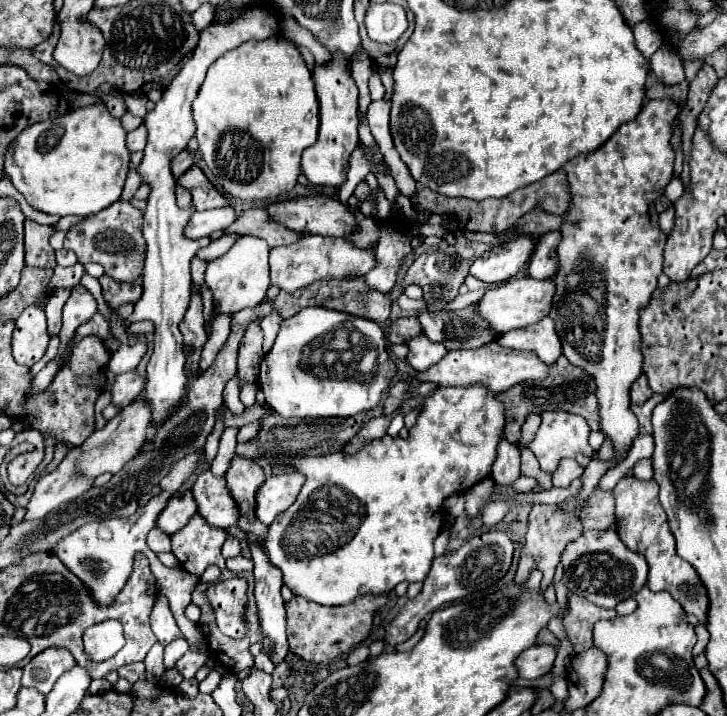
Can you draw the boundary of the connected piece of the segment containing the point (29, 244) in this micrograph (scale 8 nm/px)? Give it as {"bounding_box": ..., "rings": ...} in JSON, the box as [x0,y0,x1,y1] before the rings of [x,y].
{"bounding_box":[24,220,54,268],"rings":[[[33,220],[24,222],[24,249],[26,266],[38,266],[38,268],[54,268],[54,250],[48,244],[48,238],[54,234],[52,226],[40,226]]]}

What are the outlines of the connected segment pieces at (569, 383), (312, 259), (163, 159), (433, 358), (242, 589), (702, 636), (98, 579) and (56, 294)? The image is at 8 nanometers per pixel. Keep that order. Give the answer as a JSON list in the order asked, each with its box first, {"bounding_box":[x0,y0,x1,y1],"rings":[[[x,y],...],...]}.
[{"bounding_box":[498,356,600,444],"rings":[[[560,356],[550,366],[548,378],[538,380],[538,382],[520,382],[520,384],[500,392],[498,400],[502,400],[506,404],[506,430],[504,432],[506,432],[506,440],[510,444],[520,442],[520,430],[522,430],[522,424],[526,422],[526,416],[542,414],[544,410],[566,410],[566,412],[584,416],[592,430],[598,430],[598,426],[600,426],[596,384],[592,382],[592,378],[588,378],[588,374],[584,374],[584,370],[570,364],[564,356]]]},{"bounding_box":[270,234,376,292],"rings":[[[304,234],[298,242],[272,248],[270,250],[270,278],[272,284],[280,290],[292,292],[302,286],[308,286],[316,280],[330,280],[330,278],[354,278],[366,276],[370,268],[374,268],[376,258],[368,250],[360,250],[352,246],[352,242],[344,238],[328,238],[328,236],[312,236]]]},{"bounding_box":[110,6,280,428],"rings":[[[260,6],[248,10],[242,18],[236,22],[230,22],[228,26],[222,24],[210,24],[198,40],[198,46],[192,54],[192,58],[180,68],[176,78],[166,86],[162,100],[156,102],[154,110],[150,110],[144,118],[144,126],[148,128],[148,144],[144,148],[144,160],[138,166],[138,172],[142,174],[142,180],[152,186],[152,194],[148,198],[148,208],[144,212],[144,224],[142,232],[146,238],[146,262],[144,262],[144,292],[140,302],[136,302],[134,312],[126,320],[118,320],[118,312],[110,310],[110,330],[118,338],[122,338],[124,324],[132,322],[132,316],[138,316],[140,320],[152,320],[154,322],[154,346],[150,364],[146,366],[148,382],[144,400],[152,412],[150,426],[158,428],[172,410],[176,410],[184,398],[184,386],[188,382],[184,372],[184,354],[182,354],[182,334],[178,330],[178,322],[184,318],[184,312],[188,310],[190,302],[190,260],[196,256],[196,252],[204,246],[208,246],[210,238],[198,238],[192,240],[184,234],[184,228],[190,222],[192,208],[184,210],[178,208],[176,196],[174,196],[174,176],[170,172],[170,160],[180,154],[188,140],[196,134],[196,124],[192,118],[192,102],[198,94],[198,88],[206,76],[206,70],[212,62],[216,62],[224,52],[240,46],[246,40],[266,40],[270,36],[276,36],[280,32],[280,14],[276,14],[270,6]]]},{"bounding_box":[406,334,448,372],"rings":[[[424,334],[414,336],[414,338],[408,338],[406,340],[406,346],[408,346],[406,360],[418,372],[428,370],[436,362],[440,362],[444,358],[444,354],[448,352],[444,346],[440,346],[436,342],[430,342]]]},{"bounding_box":[206,578,248,640],"rings":[[[230,578],[210,586],[206,592],[208,602],[216,612],[218,628],[226,636],[236,640],[243,638],[247,631],[244,620],[248,604],[246,590],[248,590],[246,578]]]},{"bounding_box":[692,624,709,657],"rings":[[[700,624],[695,627],[695,632],[697,635],[697,643],[695,644],[692,655],[693,657],[699,655],[706,648],[706,645],[709,641],[709,632],[707,631],[704,624]]]},{"bounding_box":[52,452,200,606],"rings":[[[192,452],[184,456],[180,462],[176,462],[170,474],[160,482],[164,492],[148,500],[148,504],[136,510],[136,514],[128,518],[112,518],[112,520],[84,524],[80,526],[80,530],[66,536],[52,550],[60,558],[60,562],[64,562],[64,566],[68,566],[68,570],[72,570],[72,574],[76,574],[84,582],[84,586],[88,586],[88,590],[92,592],[92,600],[98,602],[98,606],[112,606],[112,600],[116,600],[116,594],[120,594],[120,590],[124,588],[132,572],[132,554],[138,550],[142,550],[144,554],[148,552],[148,546],[146,546],[148,530],[154,528],[156,516],[166,506],[166,502],[194,476],[198,468],[198,460],[200,460],[198,452]]]},{"bounding_box":[46,288,71,334],"rings":[[[58,288],[48,296],[46,302],[46,316],[48,316],[48,332],[58,334],[62,326],[62,306],[68,300],[71,291],[68,288]]]}]

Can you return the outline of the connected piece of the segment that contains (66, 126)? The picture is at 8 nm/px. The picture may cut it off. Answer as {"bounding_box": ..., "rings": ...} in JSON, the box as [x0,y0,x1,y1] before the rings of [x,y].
{"bounding_box":[4,104,130,216],"rings":[[[104,104],[70,110],[60,118],[32,124],[28,130],[18,134],[16,142],[8,148],[8,154],[4,154],[4,178],[8,178],[20,194],[24,194],[32,208],[58,216],[96,214],[120,200],[128,168],[130,152],[126,148],[126,132],[120,120],[114,118]]]}

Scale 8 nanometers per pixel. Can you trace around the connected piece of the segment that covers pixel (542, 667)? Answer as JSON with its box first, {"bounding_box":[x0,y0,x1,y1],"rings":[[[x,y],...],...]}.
{"bounding_box":[516,644,556,680],"rings":[[[548,644],[532,646],[532,648],[524,650],[524,654],[520,654],[520,658],[516,658],[518,678],[536,680],[536,678],[544,676],[552,668],[554,656],[556,656],[556,650],[554,650],[554,646],[548,646]]]}

